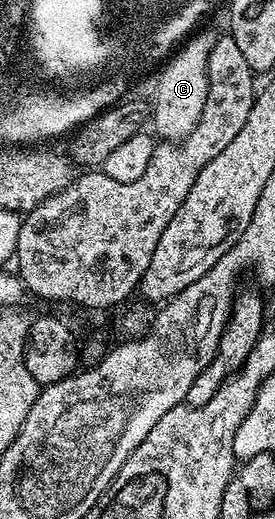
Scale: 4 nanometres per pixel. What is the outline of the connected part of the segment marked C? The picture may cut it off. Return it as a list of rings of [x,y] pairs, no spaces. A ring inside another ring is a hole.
[[[215,34],[209,39],[196,39],[183,55],[173,54],[169,63],[161,69],[160,76],[156,79],[156,92],[152,95],[152,115],[150,111],[150,123],[152,119],[153,125],[156,126],[155,134],[161,140],[182,140],[191,133],[194,125],[198,125],[202,109],[206,105],[210,49],[216,44],[216,40]]]

